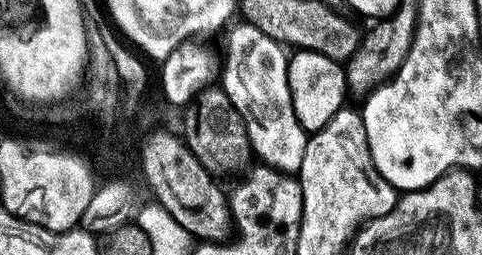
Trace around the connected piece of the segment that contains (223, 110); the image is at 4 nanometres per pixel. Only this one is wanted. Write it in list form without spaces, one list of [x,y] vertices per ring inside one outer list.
[[[212,84],[201,90],[191,100],[187,110],[182,132],[183,143],[209,171],[243,171],[253,161],[254,151],[248,139],[248,127],[244,124],[244,118],[234,108],[228,93],[219,85]]]

